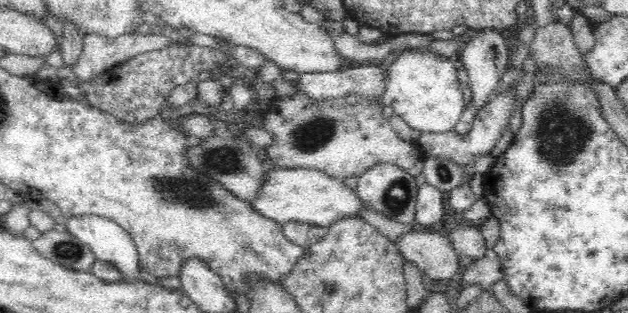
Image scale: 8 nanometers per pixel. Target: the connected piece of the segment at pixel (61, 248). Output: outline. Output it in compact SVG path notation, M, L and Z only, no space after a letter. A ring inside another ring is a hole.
M50 230L32 241L38 253L74 271L90 272L97 260L92 248L67 230Z

